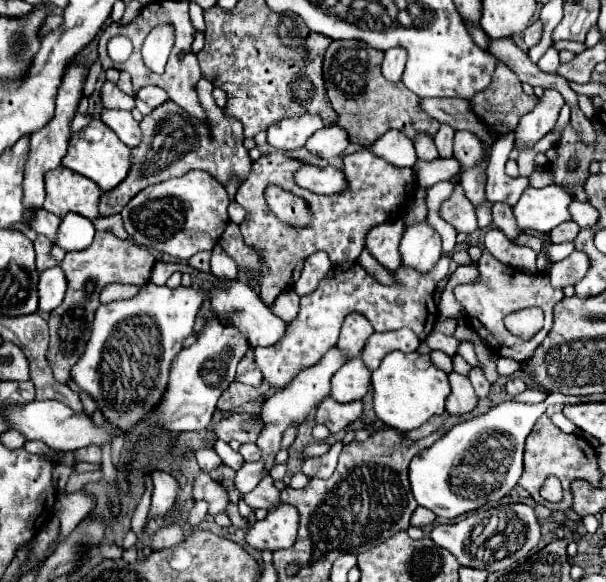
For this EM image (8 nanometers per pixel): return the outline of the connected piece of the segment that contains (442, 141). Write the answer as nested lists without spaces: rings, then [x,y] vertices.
[[[441,124],[434,143],[441,158],[451,158],[453,156],[453,138],[455,131],[446,124]]]

